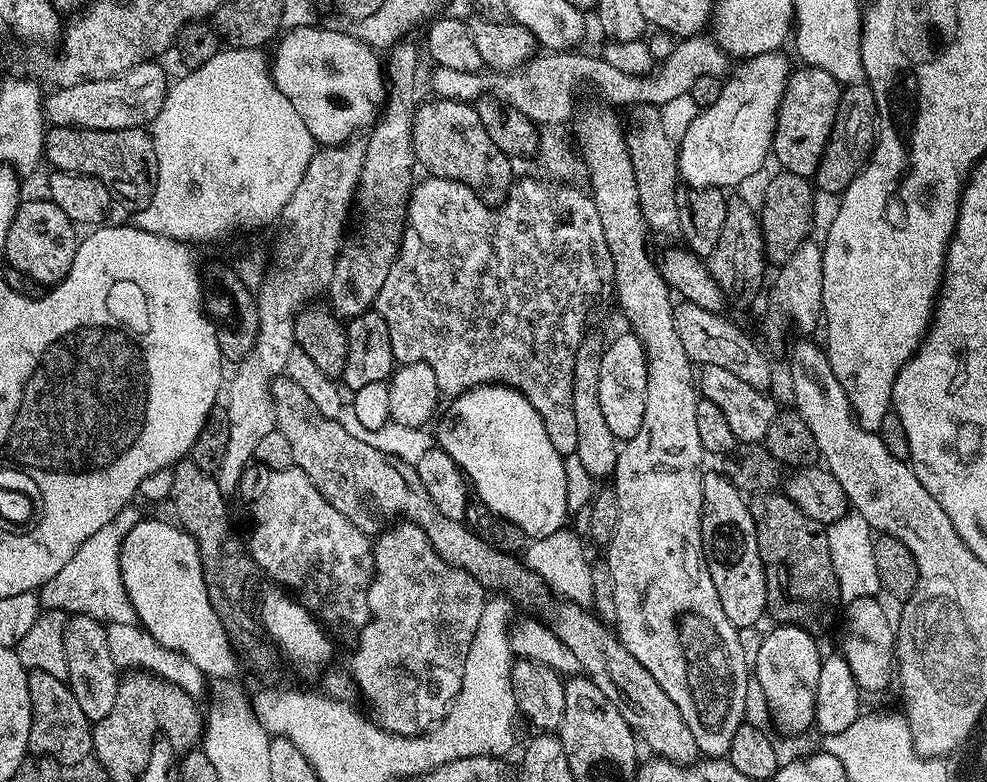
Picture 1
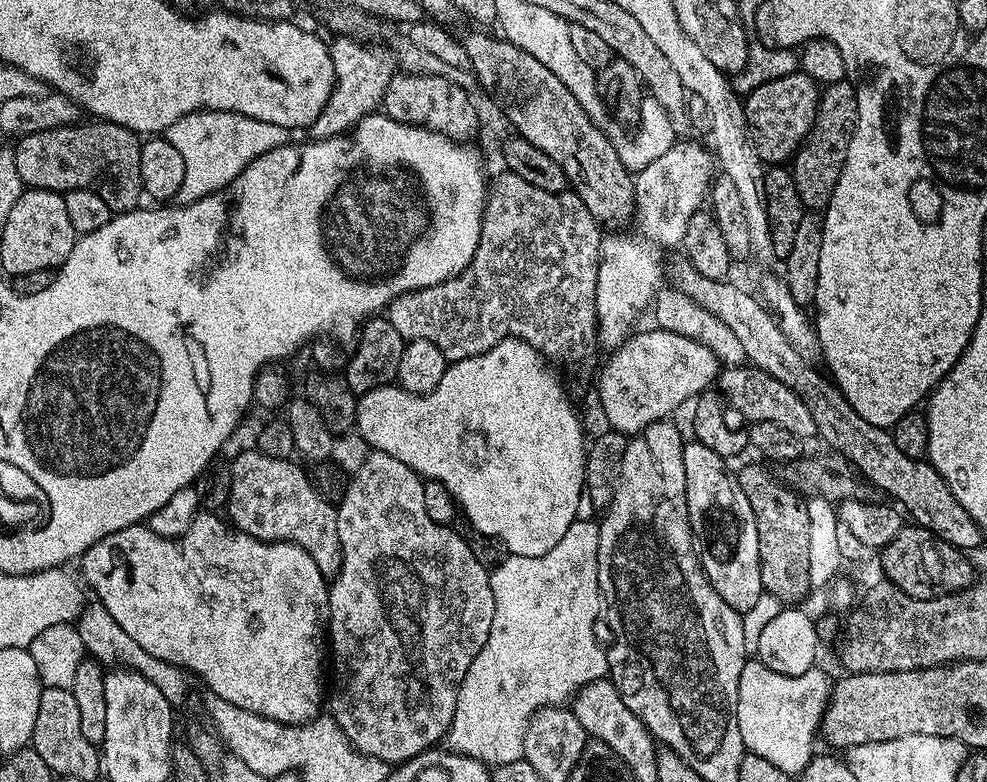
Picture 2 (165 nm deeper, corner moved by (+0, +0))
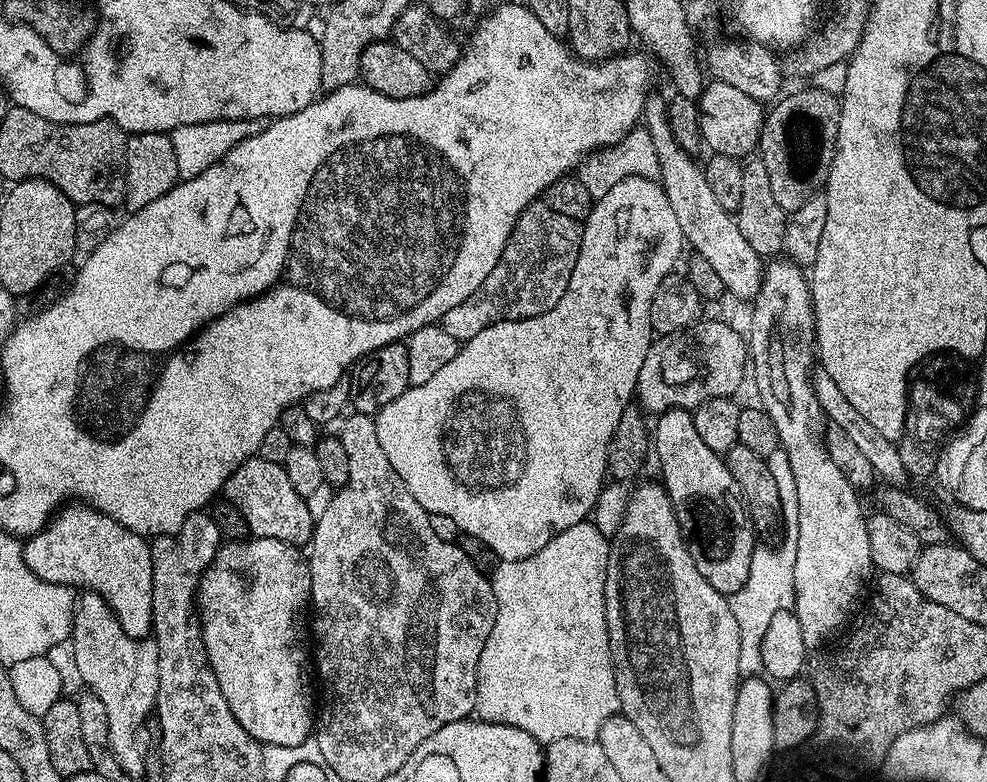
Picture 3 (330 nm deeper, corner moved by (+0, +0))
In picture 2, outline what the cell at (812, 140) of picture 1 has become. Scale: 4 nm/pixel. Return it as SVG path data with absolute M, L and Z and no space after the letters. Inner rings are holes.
M802 71L774 78L743 97L745 120L756 152L768 166L780 166L791 161L797 148L804 143L820 105L822 88Z

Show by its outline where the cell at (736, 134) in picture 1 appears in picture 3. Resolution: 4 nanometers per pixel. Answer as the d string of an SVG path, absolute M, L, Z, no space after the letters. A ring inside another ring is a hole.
M631 176L630 178L622 178L622 182L618 182L618 186L614 186L614 190L606 190L603 198L591 205L588 216L582 220L578 258L572 267L566 290L562 294L562 298L558 298L558 302L553 308L530 318L503 320L497 324L486 326L486 330L482 330L482 334L474 334L474 338L463 341L460 345L460 352L454 354L454 358L450 358L450 362L446 362L446 366L442 366L442 370L438 370L438 374L434 374L434 378L430 378L430 382L409 386L398 398L394 398L394 402L382 406L382 410L376 413L374 419L378 430L378 443L382 445L386 458L390 458L390 466L394 466L398 478L402 478L406 490L410 490L410 494L414 494L414 498L418 498L418 502L430 514L446 514L446 518L451 518L459 526L461 532L474 534L474 538L482 538L482 542L486 542L486 546L490 546L490 550L494 550L494 554L501 561L521 560L527 556L533 556L535 552L542 550L542 546L546 546L546 542L550 542L558 534L562 534L562 530L570 530L570 526L588 520L593 515L596 499L600 491L604 489L608 476L608 447L614 436L614 426L618 426L618 418L622 418L622 410L626 410L633 403L636 394L636 383L638 382L638 370L642 370L642 362L646 359L646 354L650 350L654 339L654 333L650 326L650 302L654 302L654 290L658 290L658 286L662 286L662 278L673 275L675 268L672 267L679 262L680 251L685 251L685 248L686 241L682 234L682 226L678 226L678 218L674 215L674 209L670 206L670 202L664 193L664 186L659 179L651 176Z

